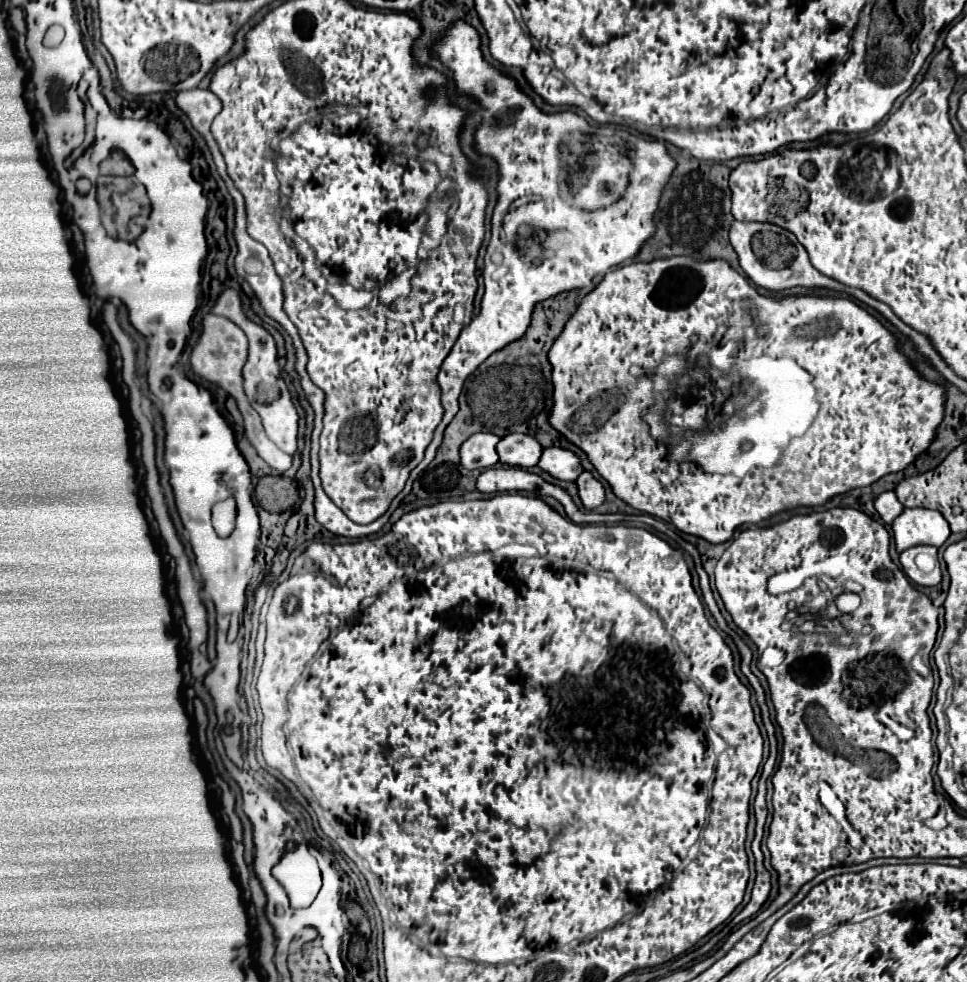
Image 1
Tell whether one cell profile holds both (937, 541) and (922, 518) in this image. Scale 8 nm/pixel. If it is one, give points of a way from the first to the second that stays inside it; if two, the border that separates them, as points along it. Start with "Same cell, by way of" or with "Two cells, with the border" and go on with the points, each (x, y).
Same cell, by way of (937, 539)

